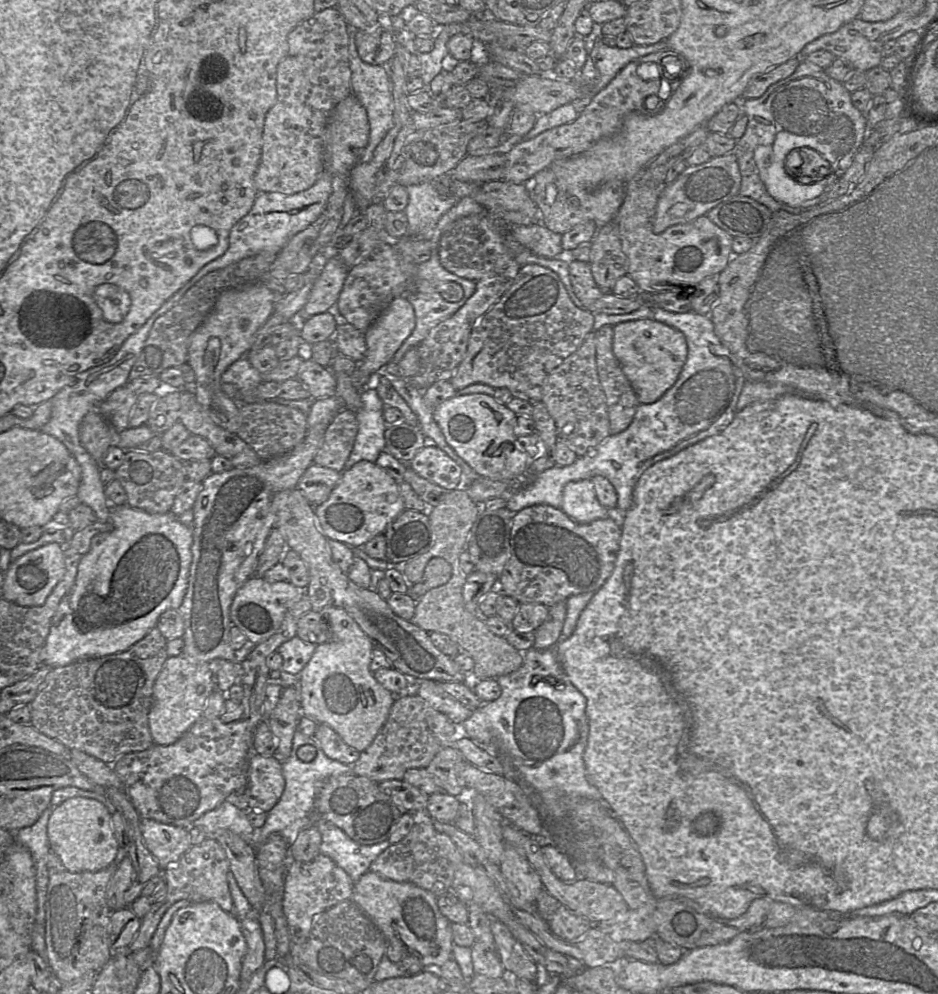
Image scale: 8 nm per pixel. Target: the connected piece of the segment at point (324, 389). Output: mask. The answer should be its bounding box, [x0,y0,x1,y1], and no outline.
[297,358,337,399]

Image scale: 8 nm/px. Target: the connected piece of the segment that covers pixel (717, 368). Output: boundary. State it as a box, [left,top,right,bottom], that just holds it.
[505,302,745,528]

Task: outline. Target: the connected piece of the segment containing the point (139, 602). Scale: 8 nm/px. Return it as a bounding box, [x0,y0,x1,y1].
[42,504,193,668]

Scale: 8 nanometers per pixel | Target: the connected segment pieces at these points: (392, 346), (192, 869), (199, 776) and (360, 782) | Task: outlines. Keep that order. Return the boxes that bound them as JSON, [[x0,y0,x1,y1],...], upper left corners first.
[[358,297,415,378],[113,837,234,955],[112,716,254,829],[315,775,404,845]]

